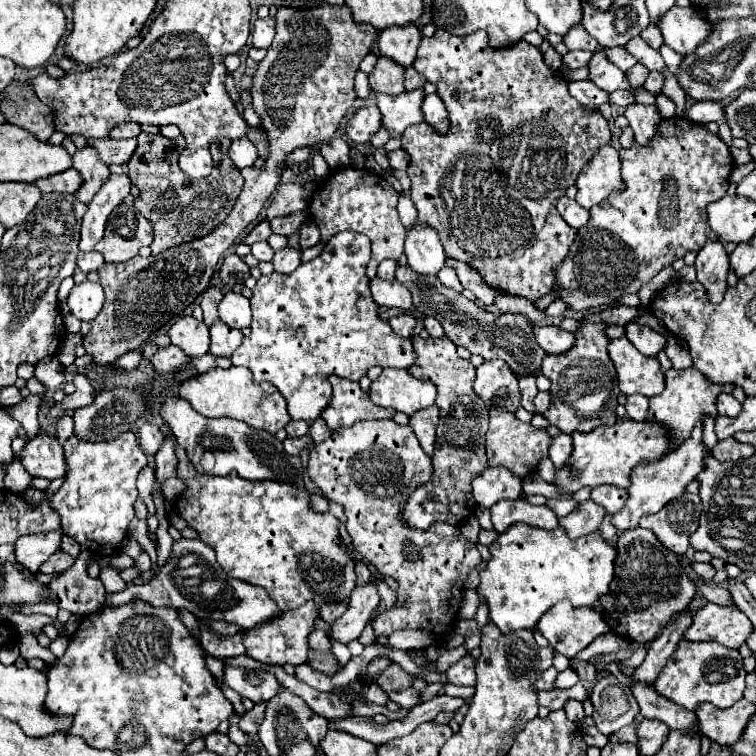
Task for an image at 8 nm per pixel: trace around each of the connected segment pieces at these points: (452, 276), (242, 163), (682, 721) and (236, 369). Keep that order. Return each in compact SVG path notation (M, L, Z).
M444 266L442 272L438 274L438 278L440 278L440 282L442 282L446 288L452 288L452 290L456 290L456 292L462 292L462 284L460 284L456 272L454 272L450 266Z
M244 136L244 138L232 140L230 158L232 158L232 162L242 170L242 168L248 168L248 166L254 164L254 160L258 158L258 150L256 150L256 146Z
M632 684L632 694L640 706L640 714L644 718L656 718L662 720L670 730L680 732L696 732L696 714L680 708L678 704L664 700L654 692L648 684Z
M230 366L226 370L212 368L206 374L188 378L188 380L180 382L178 394L180 394L180 398L188 400L196 412L200 412L208 418L242 420L248 426L266 430L270 434L276 434L290 422L290 416L286 410L286 400L278 392L278 388L268 382L254 382L252 372L248 372L248 368L244 368L244 366Z

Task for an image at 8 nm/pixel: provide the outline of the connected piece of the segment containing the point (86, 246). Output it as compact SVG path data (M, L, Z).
M110 174L110 178L100 188L100 192L88 204L88 212L82 218L82 238L80 238L82 252L94 250L94 246L104 234L104 226L110 212L128 194L130 194L130 178L126 174Z

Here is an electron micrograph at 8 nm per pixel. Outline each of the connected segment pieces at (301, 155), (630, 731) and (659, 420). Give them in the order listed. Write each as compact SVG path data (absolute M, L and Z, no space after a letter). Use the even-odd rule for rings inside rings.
M308 146L308 148L302 148L302 150L296 150L296 152L292 152L284 168L288 168L290 164L302 164L304 160L308 160L308 156L312 154L312 150L314 150L314 146Z
M636 724L624 726L620 732L616 732L614 736L610 736L612 742L632 742L638 744L638 736L636 736Z
M692 366L692 368L686 368L686 370L674 370L670 368L666 374L666 388L662 394L650 398L650 410L648 410L648 418L646 422L652 422L652 424L662 424L668 432L668 438L670 438L670 446L672 450L680 446L680 442L684 438L690 436L692 428L696 424L704 424L704 418L716 418L718 412L716 412L716 396L722 394L722 392L732 392L732 384L712 384L708 380L704 380L704 376Z

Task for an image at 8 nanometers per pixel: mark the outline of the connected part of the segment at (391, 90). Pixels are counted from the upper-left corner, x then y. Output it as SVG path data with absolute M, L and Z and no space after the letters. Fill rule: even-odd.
M380 56L378 64L370 72L370 86L378 94L396 96L404 92L404 68L400 68L394 60Z

